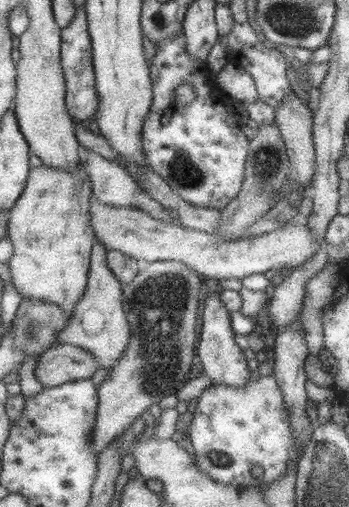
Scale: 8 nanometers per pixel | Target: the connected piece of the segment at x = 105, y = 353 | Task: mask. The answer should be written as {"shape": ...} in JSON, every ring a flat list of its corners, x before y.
{"shape":[[95,241,89,254,88,284,84,294,77,300,73,317,69,317,64,329,56,337,55,344,71,344,83,347,98,361,98,366,105,366,110,371,112,364,121,357,129,341,129,326,121,308,121,283,107,267,106,248]]}

